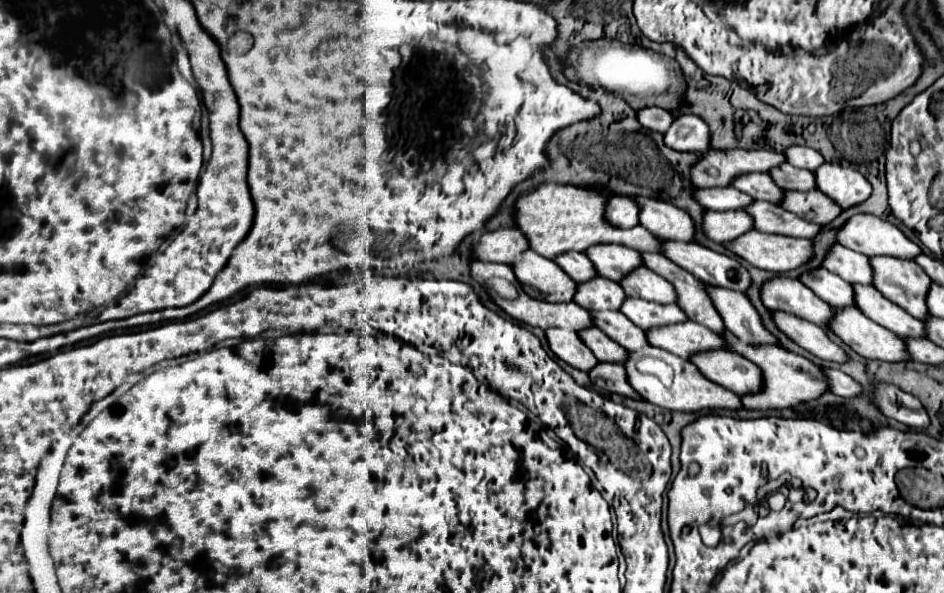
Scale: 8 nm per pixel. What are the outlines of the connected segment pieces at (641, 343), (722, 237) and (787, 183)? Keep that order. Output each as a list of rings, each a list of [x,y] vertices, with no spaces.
[[[588,311],[594,325],[604,331],[612,341],[620,343],[628,351],[642,351],[648,347],[648,341],[644,337],[644,331],[628,317],[624,317],[620,311]]]
[[[706,211],[702,215],[702,231],[710,241],[724,243],[752,229],[752,221],[744,211]]]
[[[788,163],[778,165],[774,169],[768,171],[768,175],[772,177],[772,181],[782,187],[782,189],[798,189],[798,191],[808,191],[808,189],[816,189],[814,177],[810,171],[806,169],[796,169]]]

